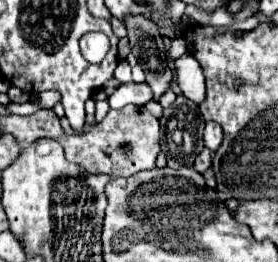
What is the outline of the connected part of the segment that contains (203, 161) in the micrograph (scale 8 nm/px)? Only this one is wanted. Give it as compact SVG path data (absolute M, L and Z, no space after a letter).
M203 148L203 152L195 158L195 166L193 168L203 174L209 166L211 166L211 152L209 152L209 148Z

